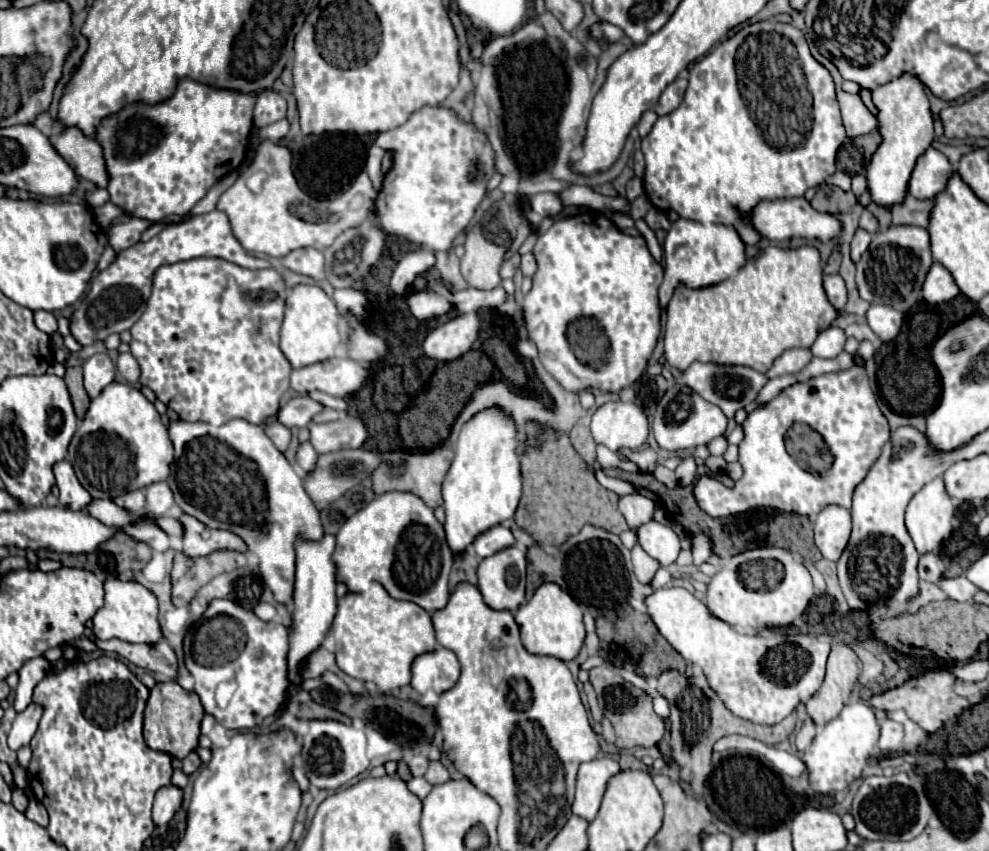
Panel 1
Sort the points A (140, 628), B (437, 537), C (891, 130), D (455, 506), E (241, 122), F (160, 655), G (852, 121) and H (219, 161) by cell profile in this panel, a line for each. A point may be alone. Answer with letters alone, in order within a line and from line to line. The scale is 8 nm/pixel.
A
B
C
D
E H
F
G

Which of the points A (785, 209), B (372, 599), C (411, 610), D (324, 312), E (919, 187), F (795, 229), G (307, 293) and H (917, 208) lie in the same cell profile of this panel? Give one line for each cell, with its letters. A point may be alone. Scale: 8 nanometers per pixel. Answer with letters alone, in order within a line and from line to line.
A F
B C
D G
E
H

